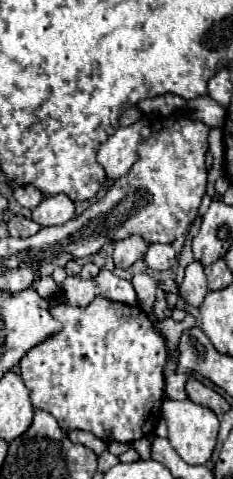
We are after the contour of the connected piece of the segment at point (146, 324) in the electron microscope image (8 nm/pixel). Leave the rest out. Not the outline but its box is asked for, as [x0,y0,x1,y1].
[19,292,167,444]

